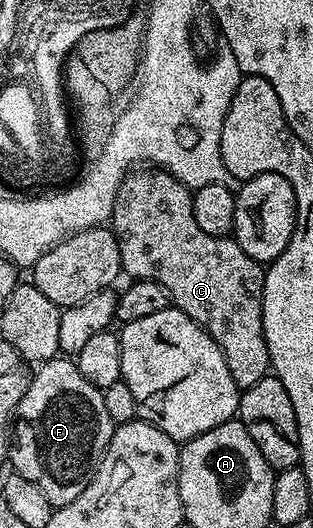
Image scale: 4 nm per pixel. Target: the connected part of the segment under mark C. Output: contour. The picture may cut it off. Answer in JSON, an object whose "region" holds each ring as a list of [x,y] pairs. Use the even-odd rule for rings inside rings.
{"region":[[[140,166],[125,175],[114,198],[110,221],[112,233],[118,242],[120,267],[127,275],[129,272],[132,280],[149,280],[161,284],[171,307],[182,310],[182,314],[207,330],[218,350],[222,350],[230,378],[234,378],[236,387],[243,390],[254,386],[254,382],[262,382],[262,378],[269,375],[272,366],[262,318],[266,268],[250,258],[250,254],[246,254],[246,250],[238,246],[236,239],[206,234],[206,230],[202,230],[198,222],[194,222],[192,194],[193,189],[163,168]]]}

